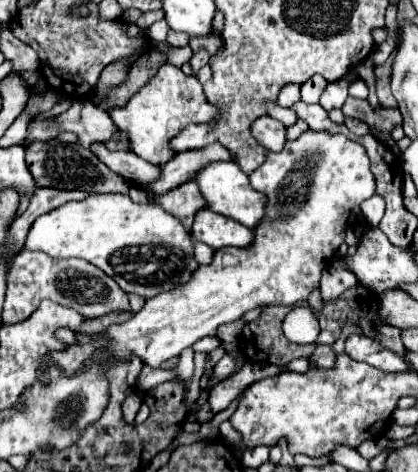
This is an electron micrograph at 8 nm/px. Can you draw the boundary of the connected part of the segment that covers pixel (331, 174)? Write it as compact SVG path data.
M306 131L300 139L288 141L280 153L268 151L264 165L250 175L250 183L268 197L266 217L262 219L260 227L254 229L254 245L248 249L218 249L214 253L214 261L210 265L200 265L188 283L148 299L130 321L112 325L104 337L108 337L110 353L114 353L120 361L128 361L130 355L136 353L146 365L160 367L162 361L180 355L198 339L214 335L222 323L236 321L250 309L260 305L296 305L298 301L308 299L308 295L320 285L324 267L336 257L340 245L344 243L350 221L356 221L356 225L362 221L358 211L360 203L376 193L376 181L370 171L366 149L344 135L316 131Z

